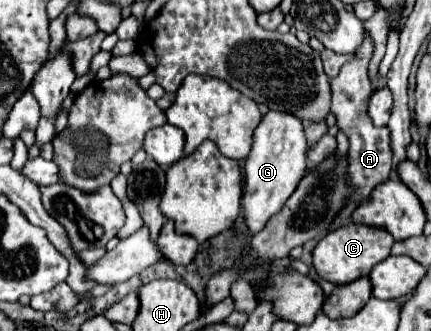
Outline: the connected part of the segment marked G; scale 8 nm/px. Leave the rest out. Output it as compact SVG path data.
M270 109L254 131L254 145L244 165L246 191L242 197L242 207L246 211L246 225L252 233L258 233L266 221L284 207L286 199L304 177L306 165L306 135L302 119L286 111Z

